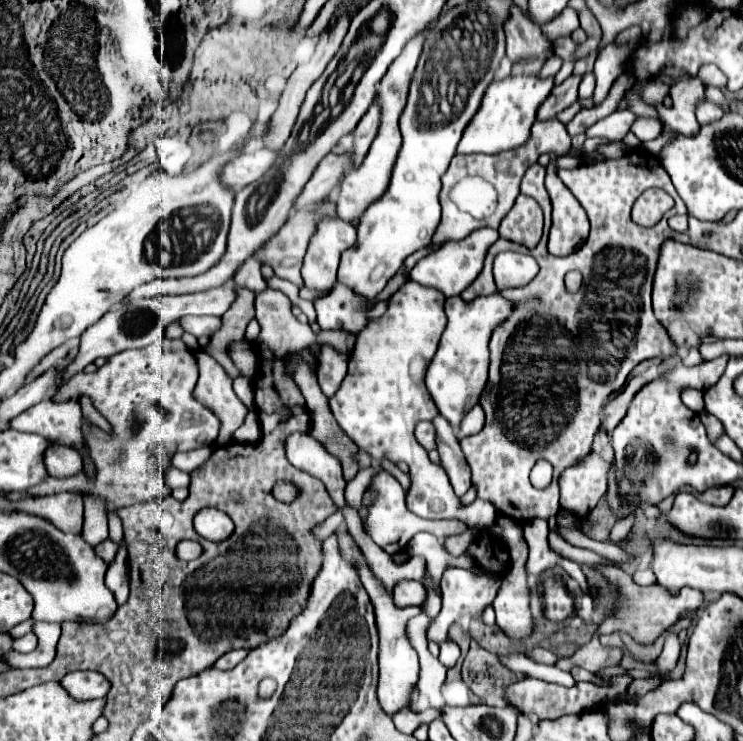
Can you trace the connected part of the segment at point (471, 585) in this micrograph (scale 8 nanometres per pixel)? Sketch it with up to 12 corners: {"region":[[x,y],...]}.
{"region":[[448,567],[442,611],[426,631],[442,643],[462,617],[480,617],[502,577]]}

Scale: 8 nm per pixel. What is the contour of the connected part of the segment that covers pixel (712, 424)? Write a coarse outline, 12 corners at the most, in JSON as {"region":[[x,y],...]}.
{"region":[[706,411],[700,413],[700,419],[708,431],[708,439],[724,433],[718,419],[708,417]]}

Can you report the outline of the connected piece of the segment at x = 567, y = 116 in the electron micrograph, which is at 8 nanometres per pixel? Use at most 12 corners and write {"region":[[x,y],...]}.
{"region":[[580,101],[560,112],[556,118],[567,124],[584,109]]}

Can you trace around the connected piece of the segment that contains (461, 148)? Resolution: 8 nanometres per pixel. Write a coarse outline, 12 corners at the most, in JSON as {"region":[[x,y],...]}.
{"region":[[552,79],[490,85],[456,153],[526,145]]}

